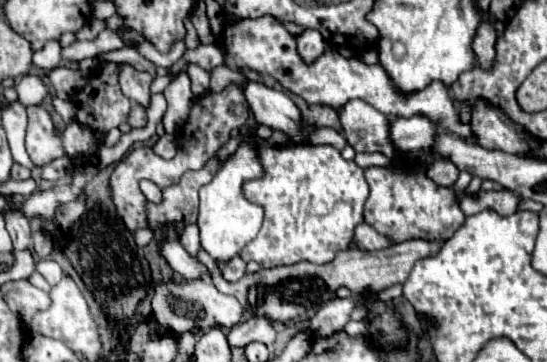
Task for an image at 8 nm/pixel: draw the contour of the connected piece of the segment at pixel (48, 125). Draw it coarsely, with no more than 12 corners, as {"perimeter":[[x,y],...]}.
{"perimeter":[[28,106],[26,150],[36,166],[64,156],[54,122]]}

